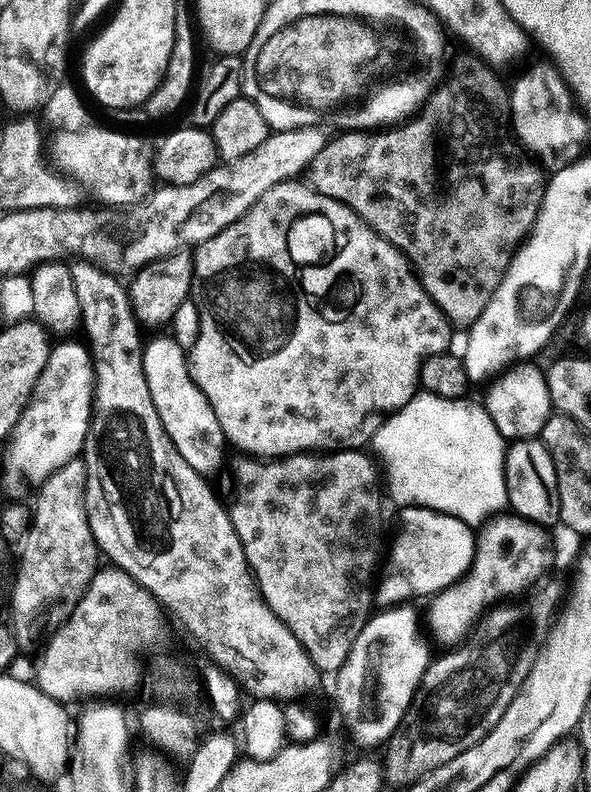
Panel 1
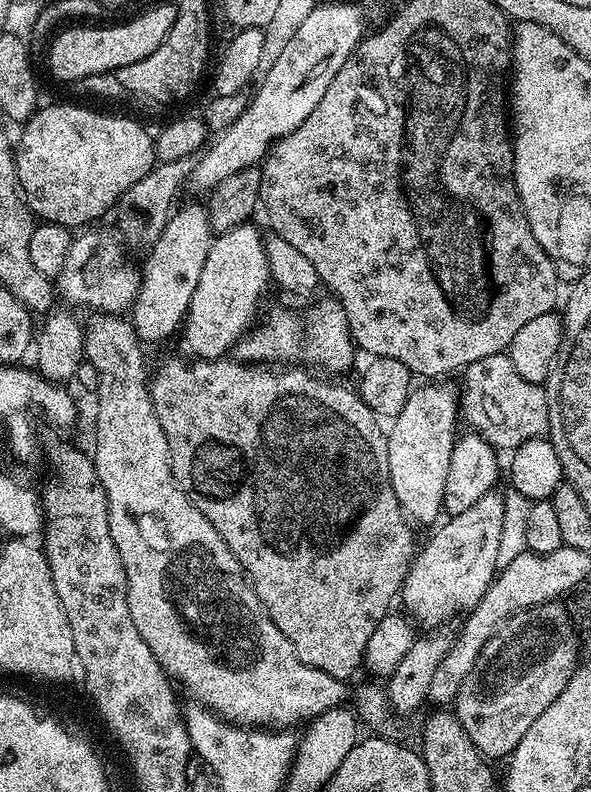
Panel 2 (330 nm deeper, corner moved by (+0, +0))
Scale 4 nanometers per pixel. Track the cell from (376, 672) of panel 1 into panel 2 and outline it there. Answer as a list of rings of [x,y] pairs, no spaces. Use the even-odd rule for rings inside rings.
[[[493,490],[482,494],[482,498],[478,498],[470,510],[462,510],[462,514],[457,516],[448,516],[445,524],[425,544],[423,541],[408,566],[402,589],[403,611],[421,629],[439,629],[459,612],[467,614],[474,606],[478,606],[482,594],[486,594],[501,567],[498,562],[498,542],[502,542],[503,517],[503,495]]]

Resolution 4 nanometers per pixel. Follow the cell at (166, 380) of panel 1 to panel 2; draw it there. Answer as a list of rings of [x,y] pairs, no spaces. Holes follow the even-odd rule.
[[[200,204],[177,207],[147,253],[148,262],[142,268],[140,292],[130,309],[132,325],[145,345],[168,340],[175,332],[177,335],[181,331],[190,298],[194,298],[194,290],[198,290],[198,278],[202,278],[202,266],[206,266],[206,254],[214,239],[209,209]]]

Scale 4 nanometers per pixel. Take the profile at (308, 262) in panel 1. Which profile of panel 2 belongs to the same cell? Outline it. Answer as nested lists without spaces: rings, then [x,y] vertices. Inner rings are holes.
[[[336,298],[327,299],[321,304],[314,305],[313,308],[306,309],[300,324],[292,316],[280,316],[269,324],[257,323],[244,333],[234,349],[235,355],[246,364],[276,366],[281,362],[287,362],[292,366],[325,368],[320,370],[328,374],[346,371],[355,362],[356,356],[358,357],[358,348],[353,341],[351,330],[348,329],[348,318],[344,313],[344,307]]]

